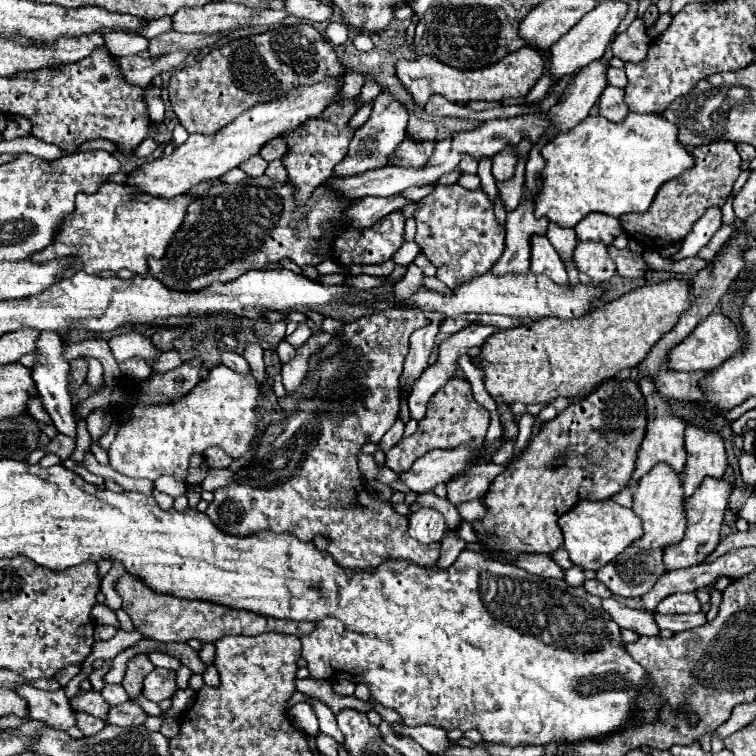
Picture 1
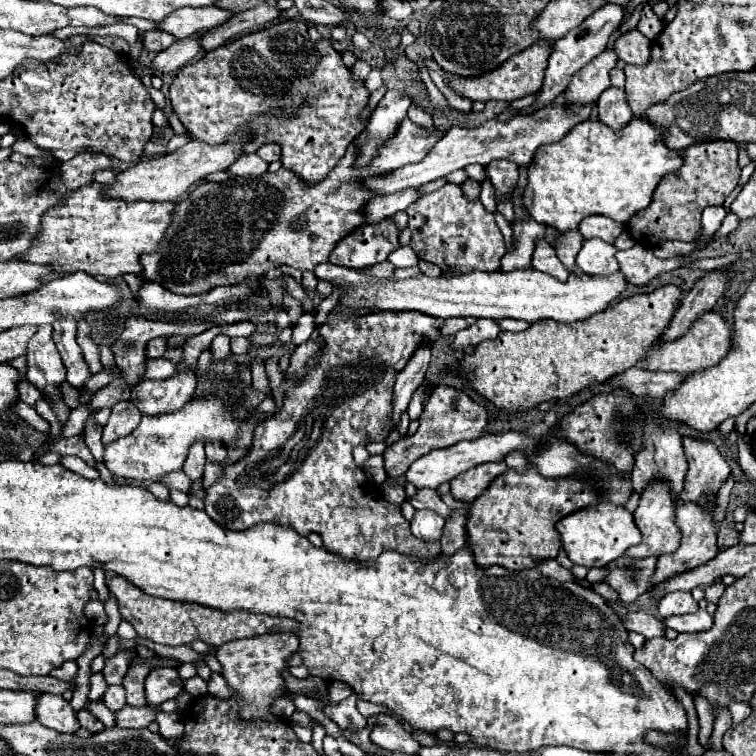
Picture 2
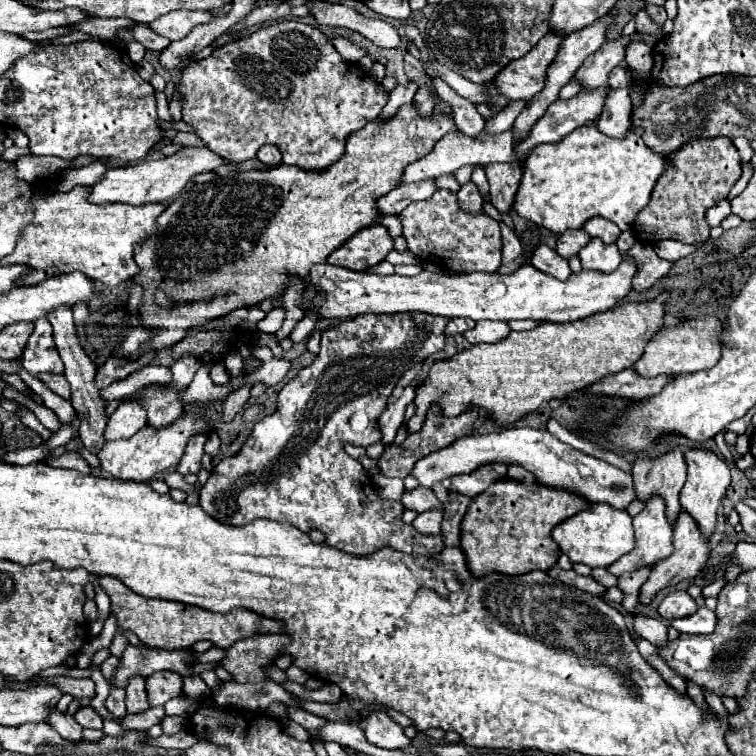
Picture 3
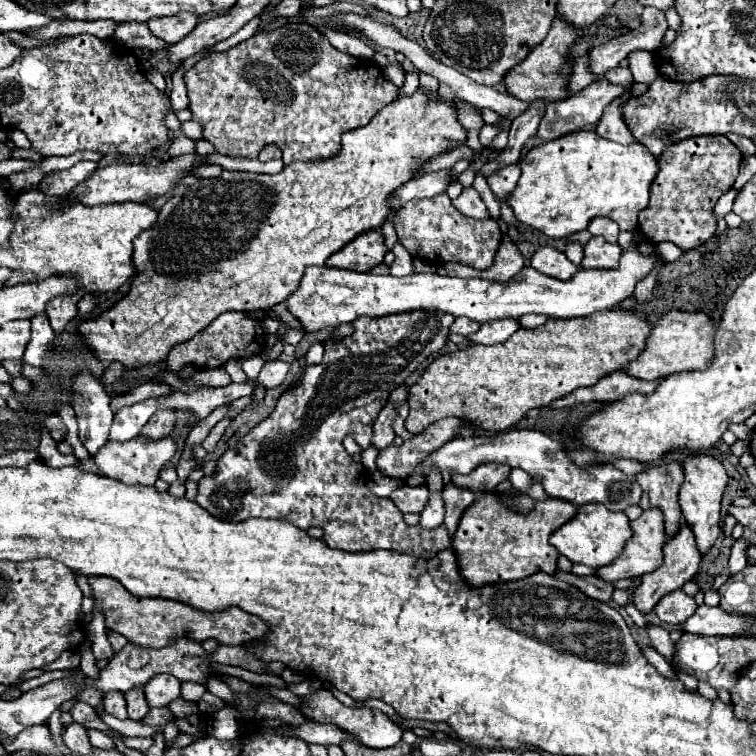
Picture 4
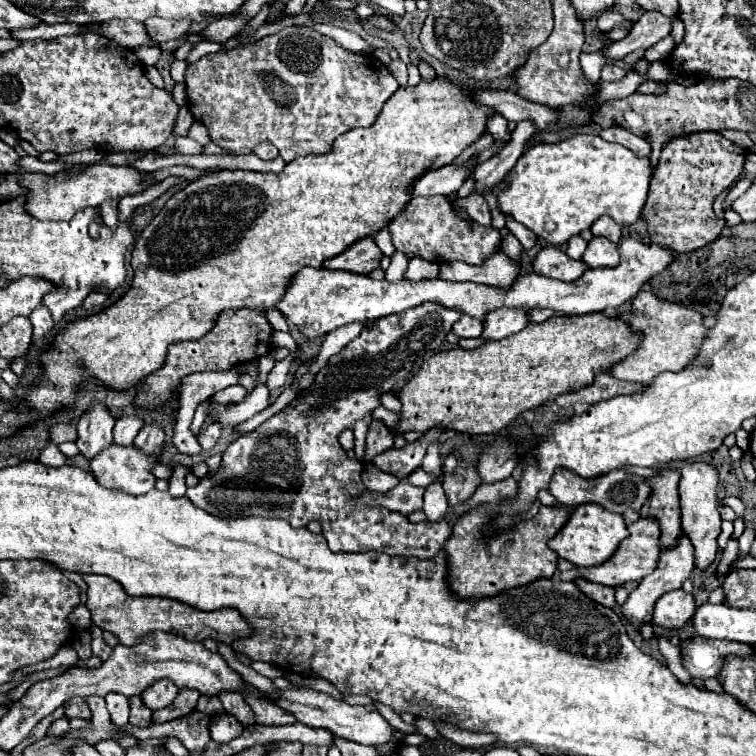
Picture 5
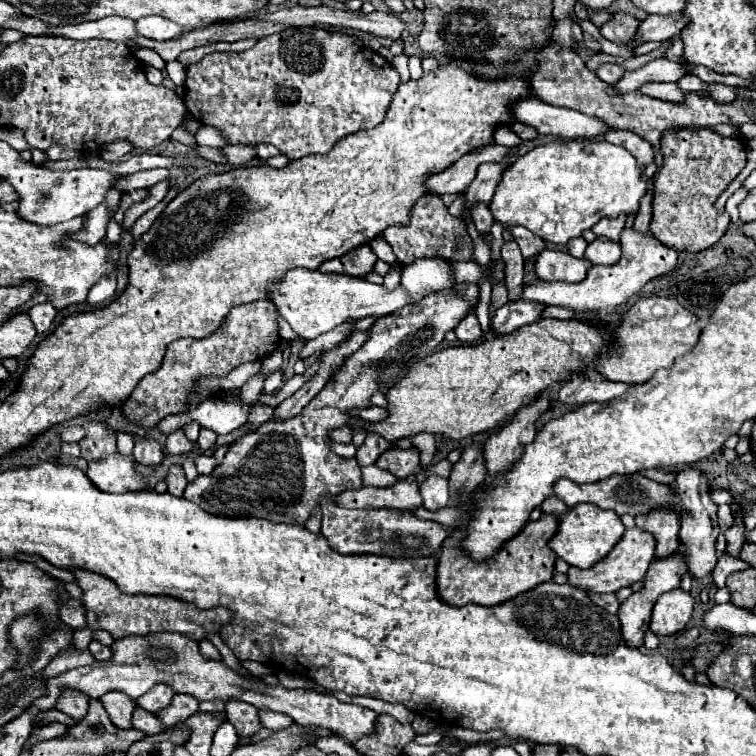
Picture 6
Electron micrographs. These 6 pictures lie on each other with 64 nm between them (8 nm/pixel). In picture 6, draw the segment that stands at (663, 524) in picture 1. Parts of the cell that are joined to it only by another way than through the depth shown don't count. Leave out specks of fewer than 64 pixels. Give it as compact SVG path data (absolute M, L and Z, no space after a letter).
M640 528L626 530L624 536L620 538L620 542L610 550L610 554L604 556L600 562L596 562L592 568L588 568L588 570L570 568L568 570L568 584L574 588L580 588L584 592L594 592L594 594L618 592L624 586L632 586L634 582L644 580L644 576L654 560L654 546L656 546L656 540L648 532L644 532Z

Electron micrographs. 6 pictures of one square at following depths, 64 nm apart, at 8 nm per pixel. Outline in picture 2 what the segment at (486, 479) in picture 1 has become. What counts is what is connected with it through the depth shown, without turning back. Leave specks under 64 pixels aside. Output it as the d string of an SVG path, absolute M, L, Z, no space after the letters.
M488 462L482 466L474 466L474 468L466 470L464 474L456 476L454 480L450 480L450 492L456 500L472 502L488 488L488 484L494 480L494 476L502 474L504 470L506 470L504 462Z

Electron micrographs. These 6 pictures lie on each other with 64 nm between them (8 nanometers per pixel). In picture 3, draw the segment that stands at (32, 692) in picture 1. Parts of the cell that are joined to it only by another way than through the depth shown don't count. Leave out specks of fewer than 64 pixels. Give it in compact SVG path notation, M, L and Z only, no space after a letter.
M50 708L48 720L46 720L64 740L70 742L82 742L82 726L70 716L70 714L62 714L56 708Z

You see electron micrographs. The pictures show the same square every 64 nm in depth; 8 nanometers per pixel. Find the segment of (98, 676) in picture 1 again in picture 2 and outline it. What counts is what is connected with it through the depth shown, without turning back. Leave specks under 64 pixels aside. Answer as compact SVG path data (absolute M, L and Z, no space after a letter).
M102 672L92 673L90 676L90 684L88 701L94 701L100 698L106 692L108 687Z

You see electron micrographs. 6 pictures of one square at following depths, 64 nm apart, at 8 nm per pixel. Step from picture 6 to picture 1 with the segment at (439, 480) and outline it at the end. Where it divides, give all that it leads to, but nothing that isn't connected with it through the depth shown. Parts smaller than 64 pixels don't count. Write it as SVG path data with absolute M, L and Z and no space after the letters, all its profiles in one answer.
M420 508L420 510L412 512L408 522L410 522L410 526L408 526L410 536L424 544L440 542L444 536L444 530L446 530L442 514L438 510L430 510L430 508Z

